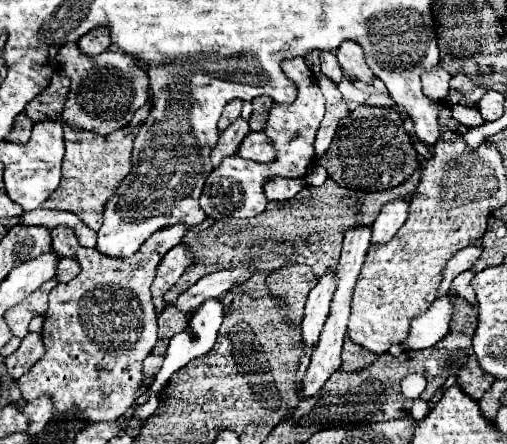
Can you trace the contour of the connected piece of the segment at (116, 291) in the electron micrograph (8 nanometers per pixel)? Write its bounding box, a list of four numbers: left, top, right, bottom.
[18,226,186,424]

